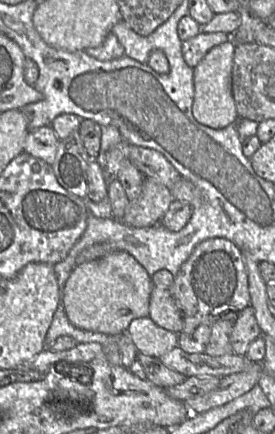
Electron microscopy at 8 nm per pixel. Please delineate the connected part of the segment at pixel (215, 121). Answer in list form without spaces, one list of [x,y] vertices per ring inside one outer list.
[[[229,40],[212,48],[194,67],[194,101],[192,114],[200,124],[223,129],[238,120],[232,94],[232,67],[236,44]]]

